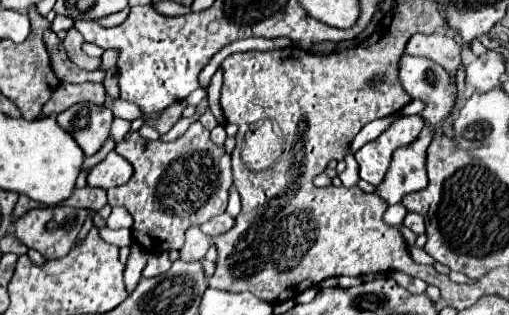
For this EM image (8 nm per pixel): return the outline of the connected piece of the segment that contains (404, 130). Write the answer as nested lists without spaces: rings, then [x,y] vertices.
[[[420,115],[400,117],[388,131],[384,131],[376,141],[366,143],[354,157],[360,165],[360,177],[372,185],[380,185],[390,167],[392,153],[404,145],[416,141],[424,127]]]

